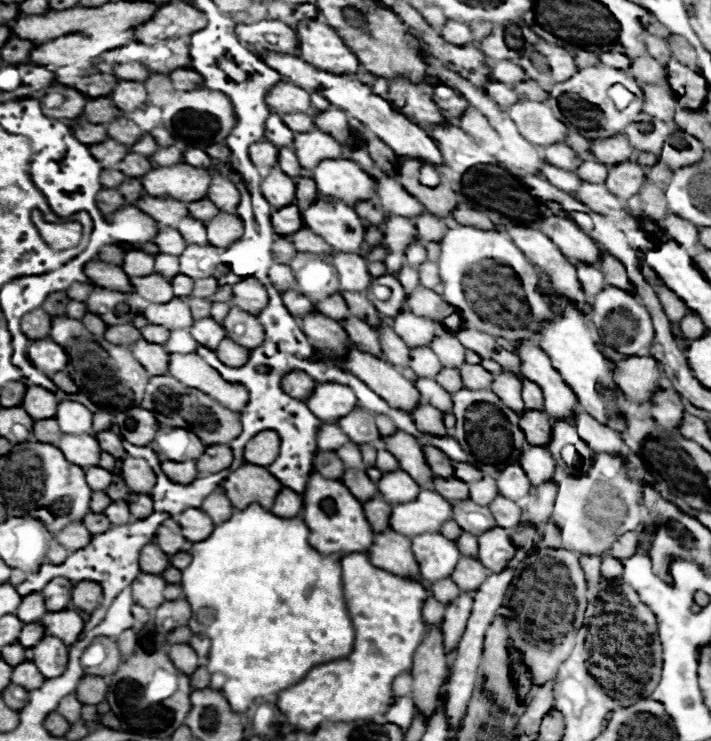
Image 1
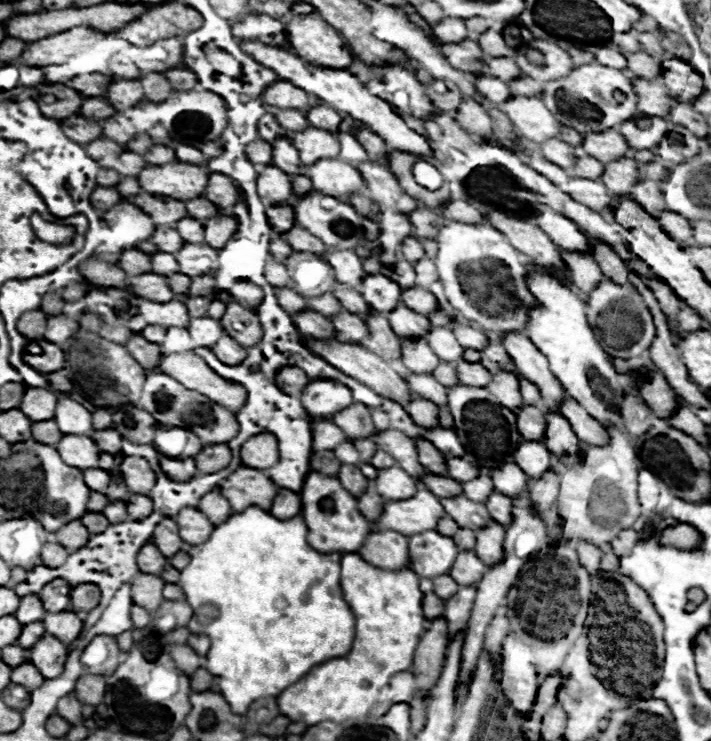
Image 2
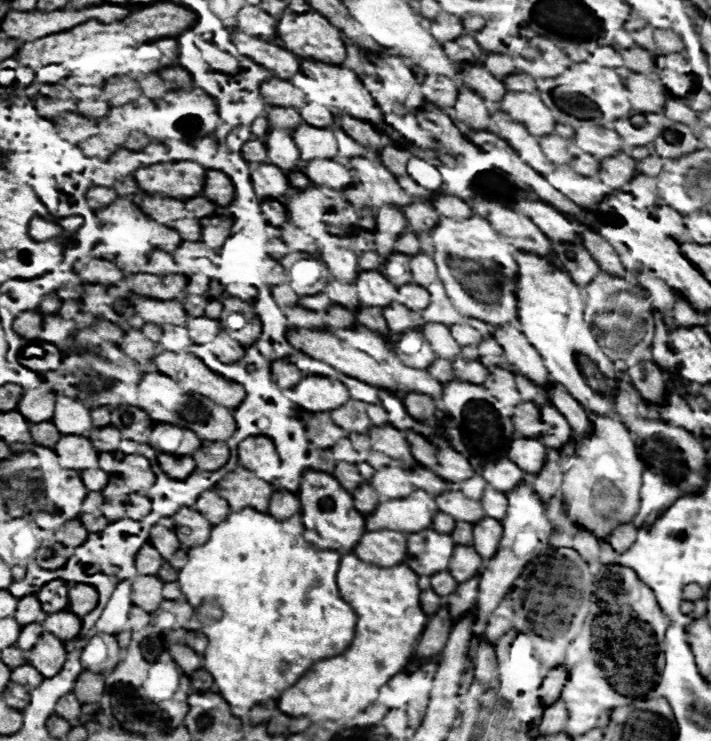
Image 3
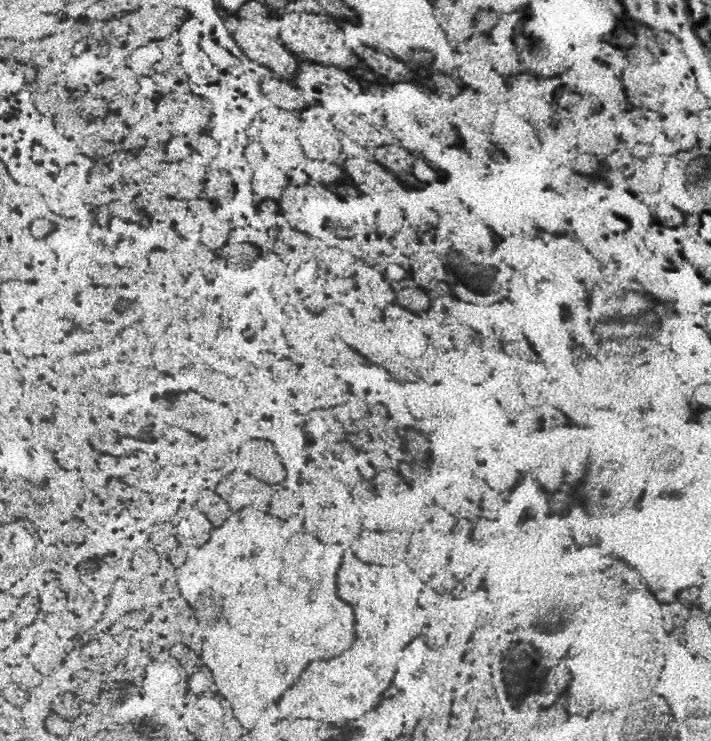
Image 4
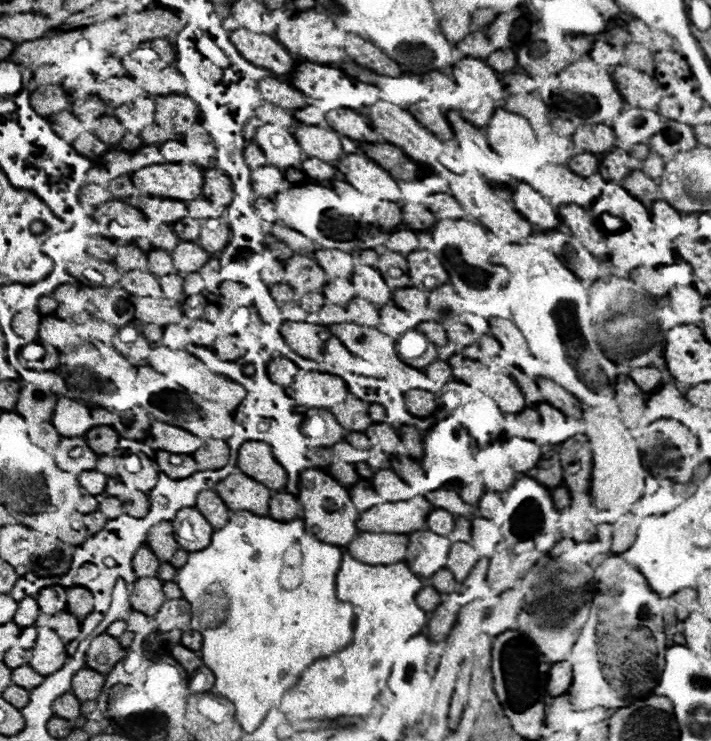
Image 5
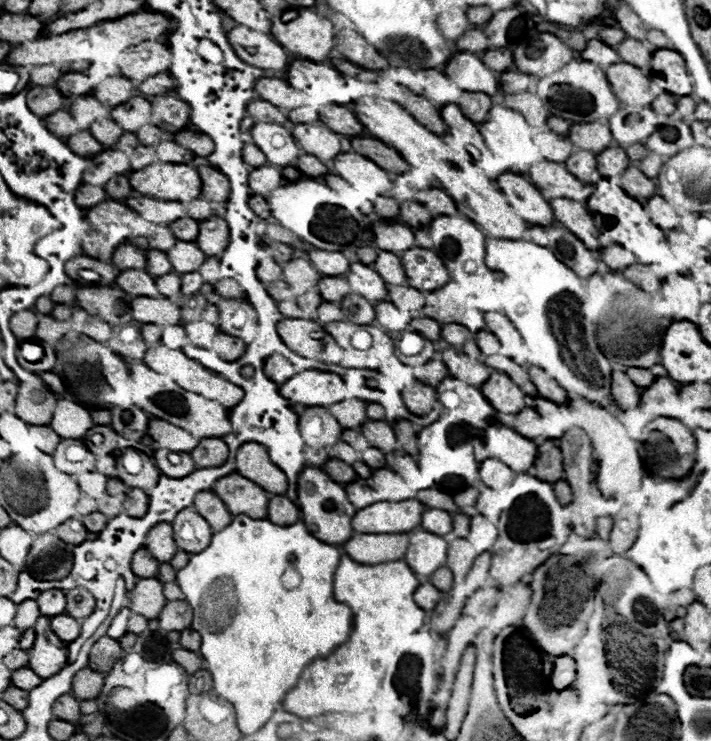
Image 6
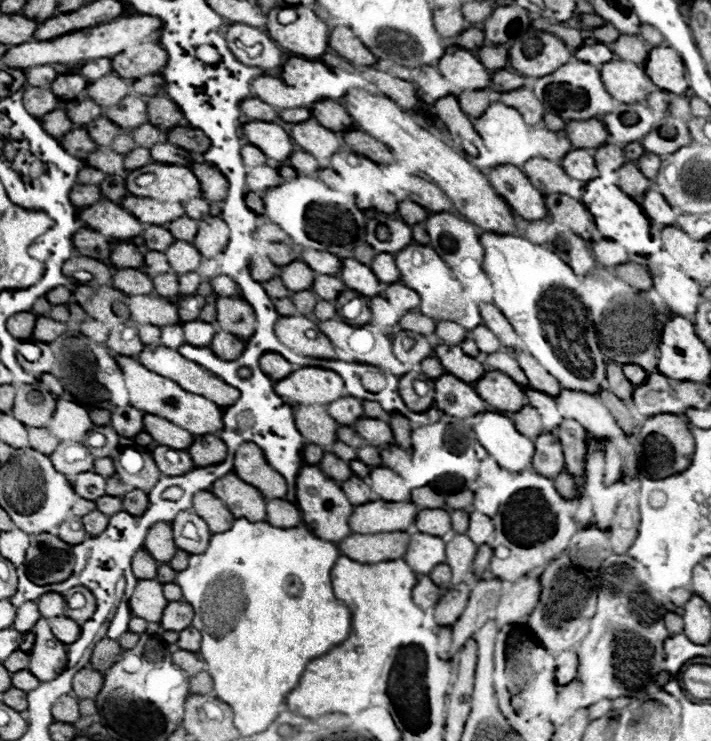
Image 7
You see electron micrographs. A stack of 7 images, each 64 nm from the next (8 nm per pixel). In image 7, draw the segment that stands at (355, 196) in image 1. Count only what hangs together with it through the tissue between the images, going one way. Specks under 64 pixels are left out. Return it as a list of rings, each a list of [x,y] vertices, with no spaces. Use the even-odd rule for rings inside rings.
[[[294,150],[290,154],[290,158],[288,158],[288,164],[292,168],[296,168],[298,172],[302,172],[302,174],[316,174],[318,168],[320,168],[316,158],[312,154],[308,154],[308,152],[302,152],[302,150]]]

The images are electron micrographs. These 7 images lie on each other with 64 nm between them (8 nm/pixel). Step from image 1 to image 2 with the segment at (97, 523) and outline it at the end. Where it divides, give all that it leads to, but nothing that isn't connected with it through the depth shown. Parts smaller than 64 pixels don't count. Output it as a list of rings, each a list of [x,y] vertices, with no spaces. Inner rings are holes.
[[[92,512],[82,516],[82,524],[88,528],[90,534],[94,534],[94,532],[104,532],[104,530],[110,526],[110,522],[106,520],[104,514],[92,514]]]

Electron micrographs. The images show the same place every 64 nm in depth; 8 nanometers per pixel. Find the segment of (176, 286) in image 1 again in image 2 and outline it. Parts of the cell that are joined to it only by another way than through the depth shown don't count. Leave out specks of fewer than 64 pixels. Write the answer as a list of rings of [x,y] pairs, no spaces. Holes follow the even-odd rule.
[[[174,274],[174,276],[168,276],[168,286],[172,288],[172,292],[176,296],[182,296],[188,292],[190,288],[190,278],[184,276],[184,274]]]

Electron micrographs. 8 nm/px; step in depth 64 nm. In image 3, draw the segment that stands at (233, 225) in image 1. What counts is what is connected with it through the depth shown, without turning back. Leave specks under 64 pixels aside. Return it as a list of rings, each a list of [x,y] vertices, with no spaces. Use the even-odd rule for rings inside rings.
[[[204,218],[202,222],[202,240],[204,242],[224,242],[228,234],[226,218]]]

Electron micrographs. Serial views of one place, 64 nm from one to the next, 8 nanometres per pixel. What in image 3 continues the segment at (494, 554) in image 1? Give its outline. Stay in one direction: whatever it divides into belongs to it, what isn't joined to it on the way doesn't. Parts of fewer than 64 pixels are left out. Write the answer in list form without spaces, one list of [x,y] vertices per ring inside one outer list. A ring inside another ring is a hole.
[[[484,516],[474,524],[474,546],[484,560],[488,560],[496,552],[500,534],[502,534],[502,528],[494,518]]]

